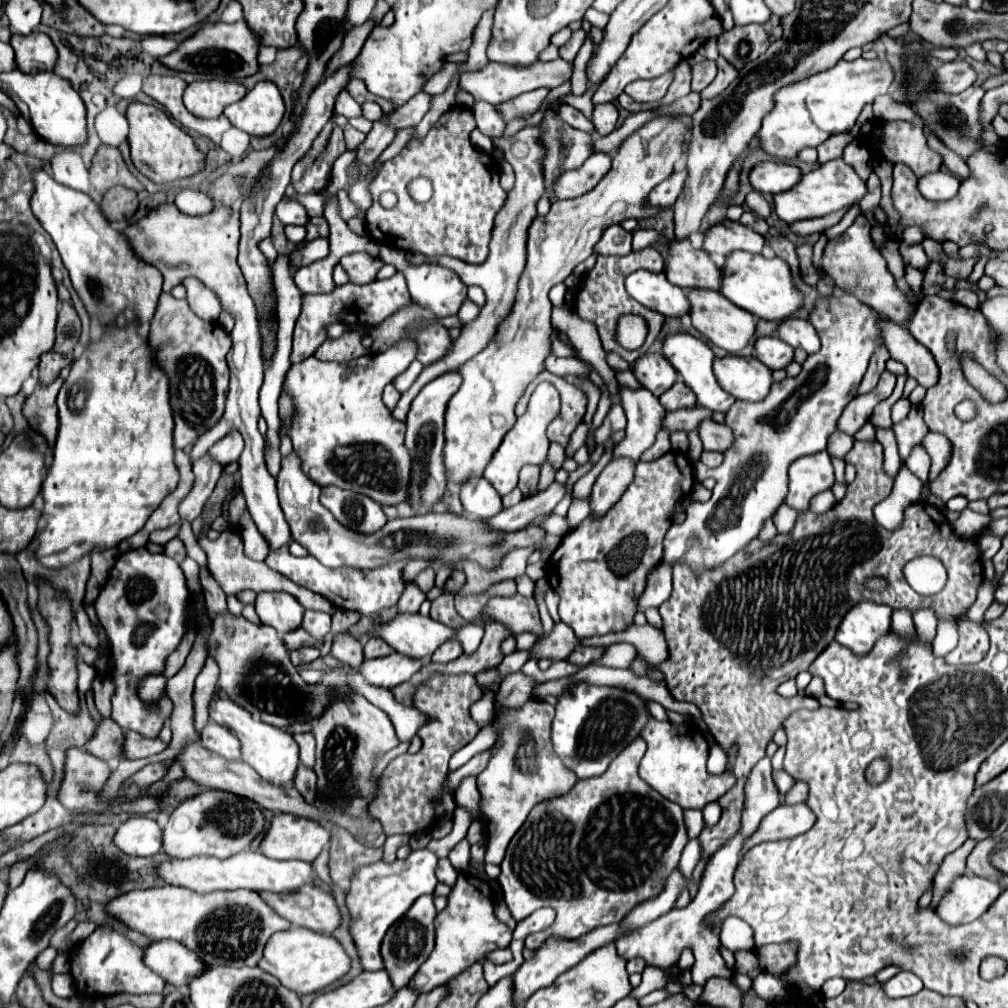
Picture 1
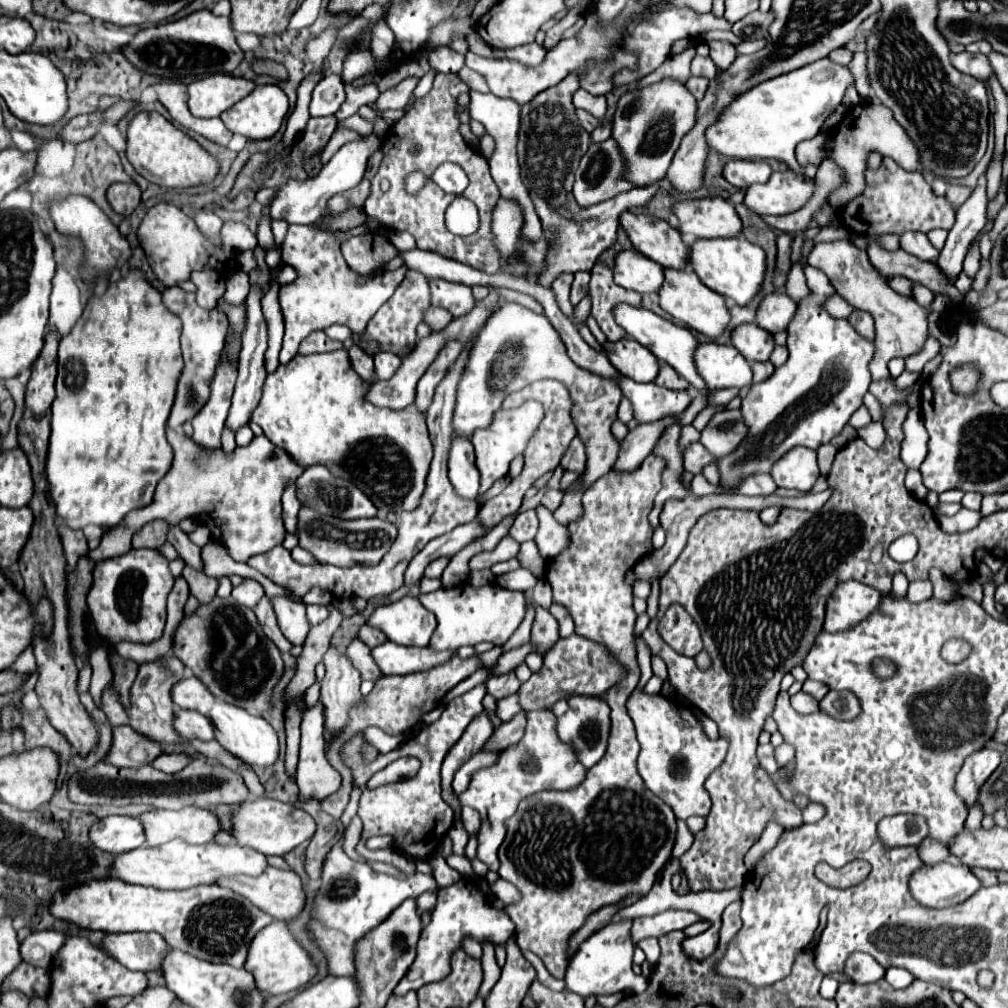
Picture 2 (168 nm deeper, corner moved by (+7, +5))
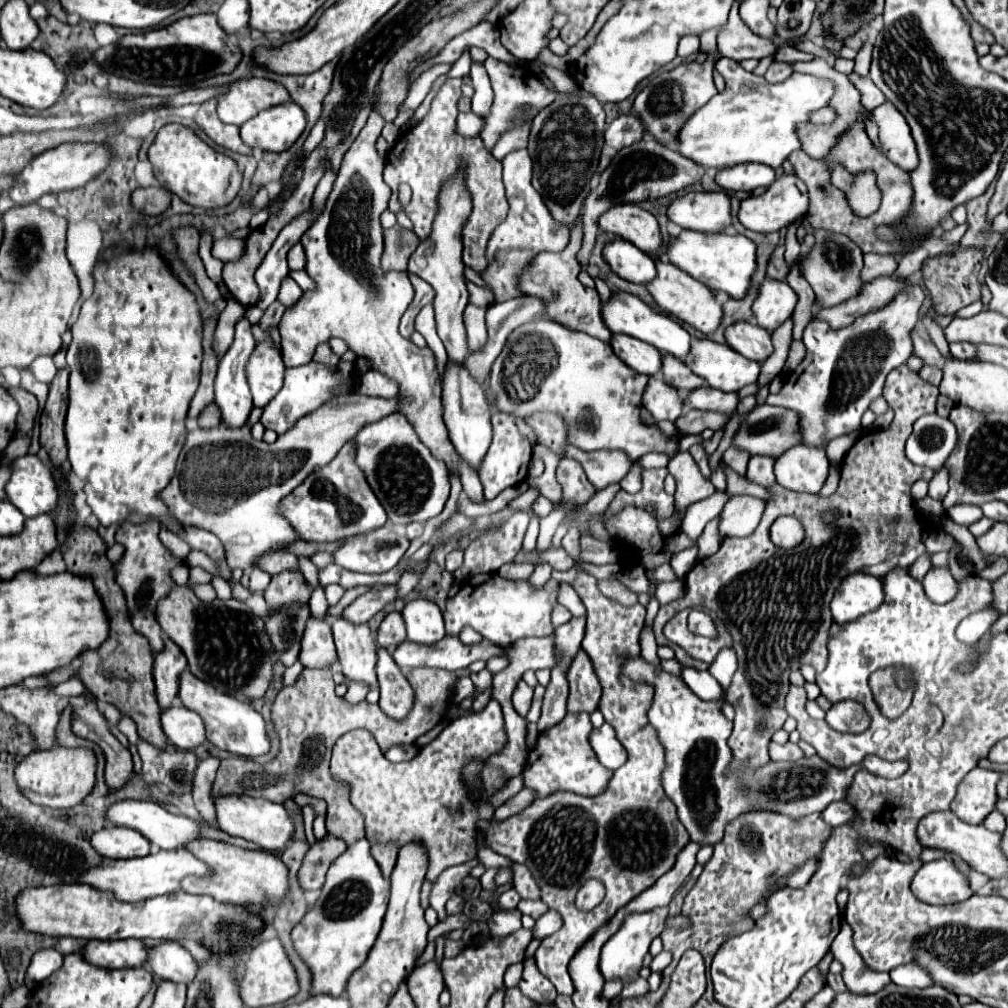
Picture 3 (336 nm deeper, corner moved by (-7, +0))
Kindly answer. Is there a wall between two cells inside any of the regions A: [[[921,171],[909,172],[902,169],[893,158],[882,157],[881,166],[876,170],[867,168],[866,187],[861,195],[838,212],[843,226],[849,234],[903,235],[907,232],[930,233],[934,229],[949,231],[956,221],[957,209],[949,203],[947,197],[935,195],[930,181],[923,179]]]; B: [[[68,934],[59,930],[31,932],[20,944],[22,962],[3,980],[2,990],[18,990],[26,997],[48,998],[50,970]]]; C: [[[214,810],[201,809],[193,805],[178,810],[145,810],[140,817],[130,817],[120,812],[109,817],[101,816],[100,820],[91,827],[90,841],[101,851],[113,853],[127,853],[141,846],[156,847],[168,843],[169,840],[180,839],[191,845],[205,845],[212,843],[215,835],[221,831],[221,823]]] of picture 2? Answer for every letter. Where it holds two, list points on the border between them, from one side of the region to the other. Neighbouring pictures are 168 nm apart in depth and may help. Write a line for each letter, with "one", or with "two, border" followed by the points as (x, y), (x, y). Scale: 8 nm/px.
A: one
B: two, border (22, 961), (41, 965), (48, 969)
C: two, border (138, 817), (144, 829), (145, 844)

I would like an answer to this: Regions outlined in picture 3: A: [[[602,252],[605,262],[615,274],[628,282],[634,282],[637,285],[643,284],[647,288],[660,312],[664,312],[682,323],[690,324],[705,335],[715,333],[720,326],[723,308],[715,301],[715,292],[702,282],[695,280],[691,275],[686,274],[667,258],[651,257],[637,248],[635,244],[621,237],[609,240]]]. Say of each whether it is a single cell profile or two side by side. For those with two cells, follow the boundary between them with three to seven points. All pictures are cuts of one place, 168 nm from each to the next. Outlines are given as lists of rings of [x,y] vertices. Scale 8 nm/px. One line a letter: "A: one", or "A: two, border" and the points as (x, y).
A: two, border (654, 257), (656, 273), (643, 284)

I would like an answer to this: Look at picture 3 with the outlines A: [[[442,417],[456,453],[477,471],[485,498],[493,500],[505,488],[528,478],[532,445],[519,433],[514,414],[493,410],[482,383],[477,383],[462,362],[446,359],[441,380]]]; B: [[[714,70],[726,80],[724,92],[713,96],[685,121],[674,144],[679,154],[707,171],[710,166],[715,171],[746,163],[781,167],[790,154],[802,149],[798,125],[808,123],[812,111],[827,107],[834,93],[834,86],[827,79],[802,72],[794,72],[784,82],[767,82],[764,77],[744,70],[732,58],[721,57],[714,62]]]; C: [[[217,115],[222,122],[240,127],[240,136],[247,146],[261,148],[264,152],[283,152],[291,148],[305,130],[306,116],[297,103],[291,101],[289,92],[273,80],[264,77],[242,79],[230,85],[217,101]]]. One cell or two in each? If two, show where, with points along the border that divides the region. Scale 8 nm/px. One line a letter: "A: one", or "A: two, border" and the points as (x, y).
A: two, border (495, 411), (490, 418), (492, 427), (491, 441), (479, 462), (477, 470)
B: one
C: two, border (290, 101), (288, 100), (263, 109), (240, 127)

